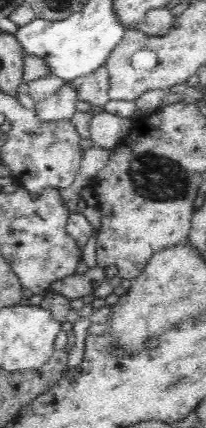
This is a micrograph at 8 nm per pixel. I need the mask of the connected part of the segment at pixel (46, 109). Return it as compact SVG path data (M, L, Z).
M64 82L58 91L47 100L36 103L35 110L38 118L44 121L73 119L78 103L78 92L70 82Z

